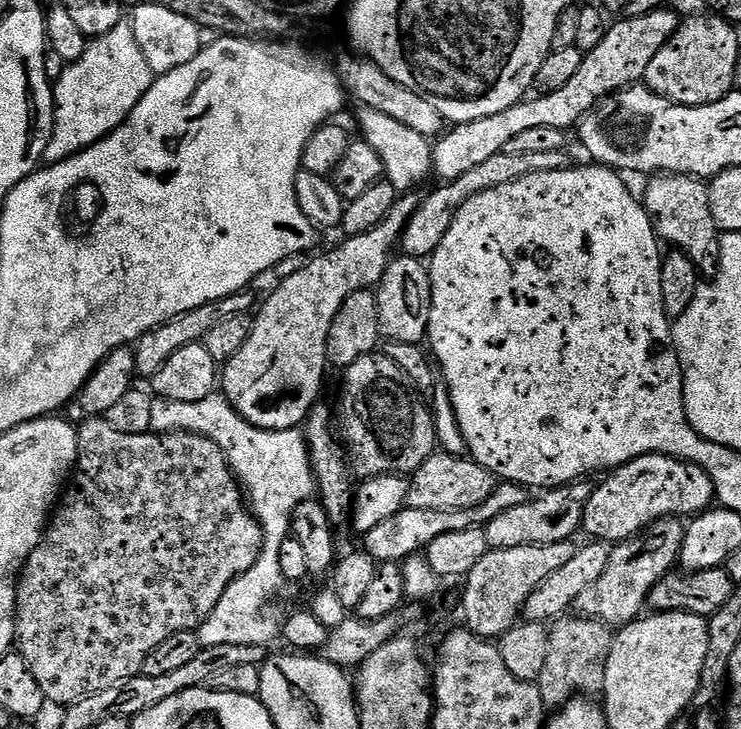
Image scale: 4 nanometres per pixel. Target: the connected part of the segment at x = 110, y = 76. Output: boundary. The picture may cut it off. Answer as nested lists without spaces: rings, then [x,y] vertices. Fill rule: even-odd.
[[[121,22],[109,32],[89,39],[81,56],[71,61],[55,81],[56,113],[48,145],[44,147],[43,163],[56,164],[108,136],[144,97],[153,79],[154,73],[146,58],[142,58],[142,50],[138,50],[131,23]]]

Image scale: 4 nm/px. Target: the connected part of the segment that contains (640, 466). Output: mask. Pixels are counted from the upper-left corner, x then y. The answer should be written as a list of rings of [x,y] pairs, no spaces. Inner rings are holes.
[[[651,452],[645,456],[634,458],[626,462],[621,468],[609,471],[603,477],[599,485],[593,487],[590,498],[584,503],[583,531],[589,532],[589,537],[600,542],[619,542],[631,540],[640,535],[657,520],[665,518],[695,518],[701,512],[713,507],[716,491],[710,482],[710,478],[698,466],[686,464],[683,460],[675,460],[673,456],[663,456],[657,452]]]

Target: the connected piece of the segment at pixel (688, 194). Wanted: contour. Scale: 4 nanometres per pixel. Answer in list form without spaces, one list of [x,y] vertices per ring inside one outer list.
[[[661,172],[647,177],[648,185],[642,192],[642,203],[652,223],[656,225],[657,237],[677,252],[684,252],[694,262],[697,273],[715,273],[720,265],[720,236],[710,214],[708,184],[695,176],[679,176],[677,172]]]

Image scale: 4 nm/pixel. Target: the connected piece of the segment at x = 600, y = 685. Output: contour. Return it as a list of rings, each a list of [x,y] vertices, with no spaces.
[[[568,614],[557,619],[548,628],[546,660],[538,681],[545,707],[560,707],[577,694],[603,693],[606,662],[610,658],[613,639],[609,625],[601,624],[598,620],[589,620],[587,616]]]

